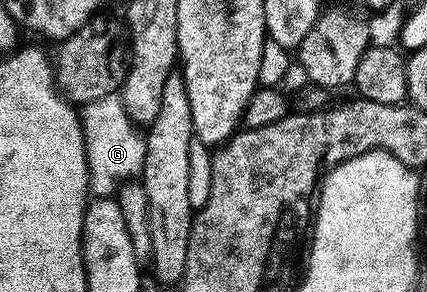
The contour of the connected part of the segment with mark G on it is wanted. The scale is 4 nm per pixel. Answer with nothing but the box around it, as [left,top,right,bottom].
[80,94,146,198]

